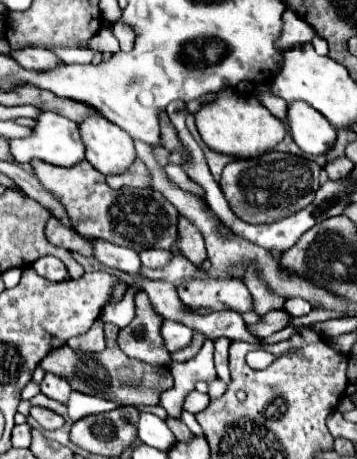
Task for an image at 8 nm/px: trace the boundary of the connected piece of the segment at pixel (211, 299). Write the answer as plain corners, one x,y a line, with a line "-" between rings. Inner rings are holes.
192,278
178,286
178,296
186,306
212,310
252,310
252,296
242,280
236,278

